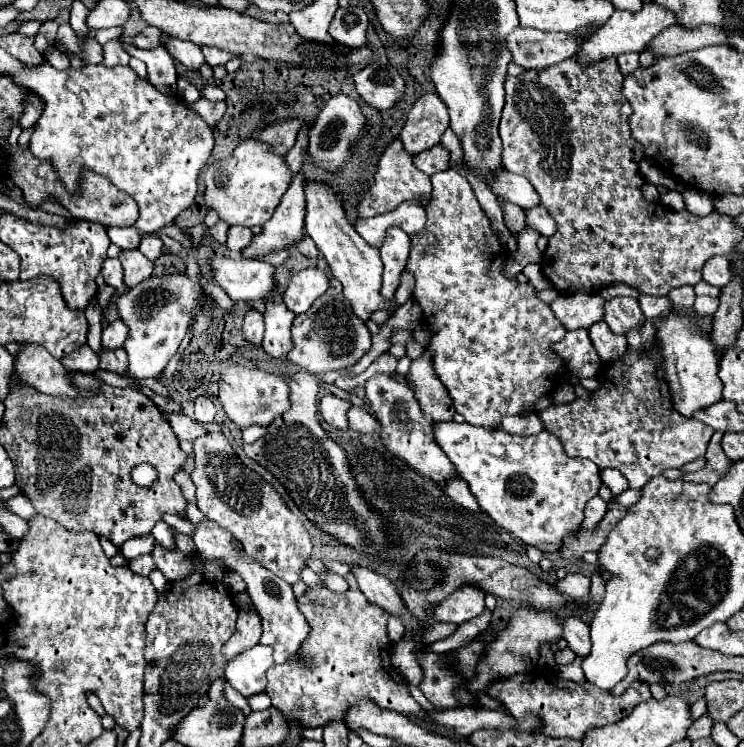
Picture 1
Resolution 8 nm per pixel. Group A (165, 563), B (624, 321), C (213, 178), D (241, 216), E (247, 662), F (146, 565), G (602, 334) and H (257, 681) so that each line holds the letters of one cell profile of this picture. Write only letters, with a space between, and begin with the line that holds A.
A
B
C D
E H
F
G

